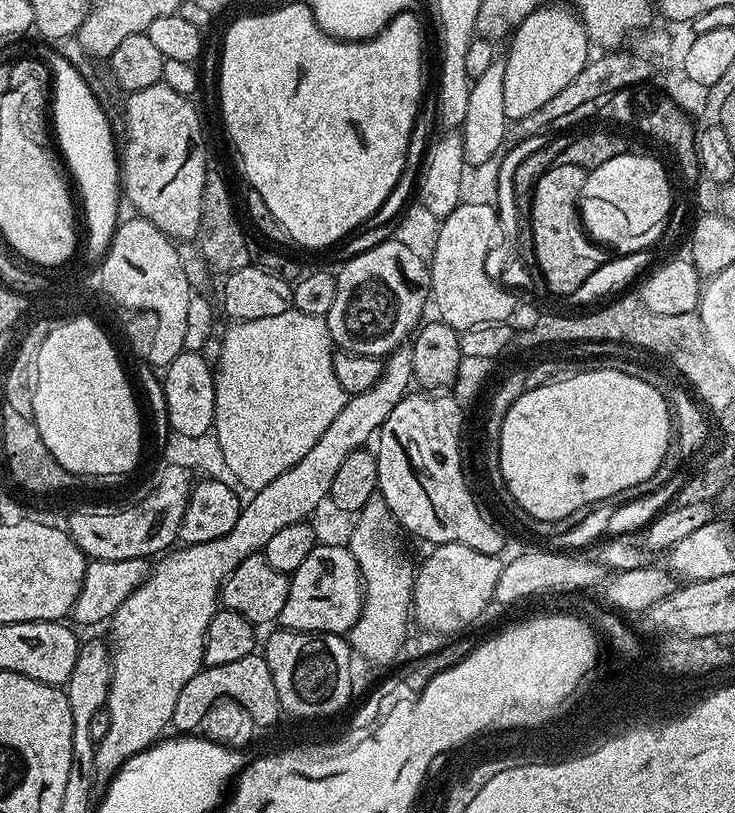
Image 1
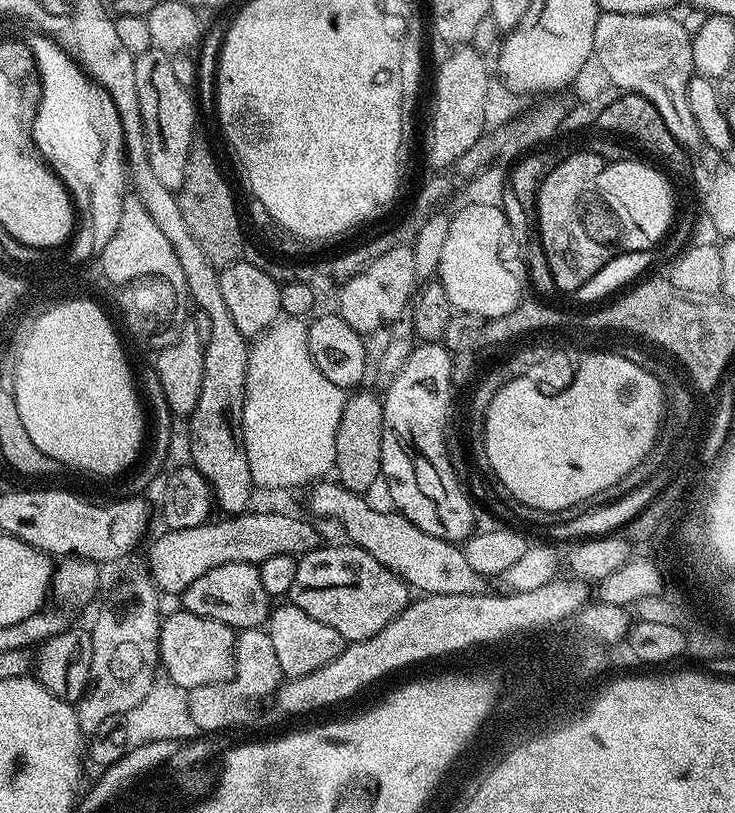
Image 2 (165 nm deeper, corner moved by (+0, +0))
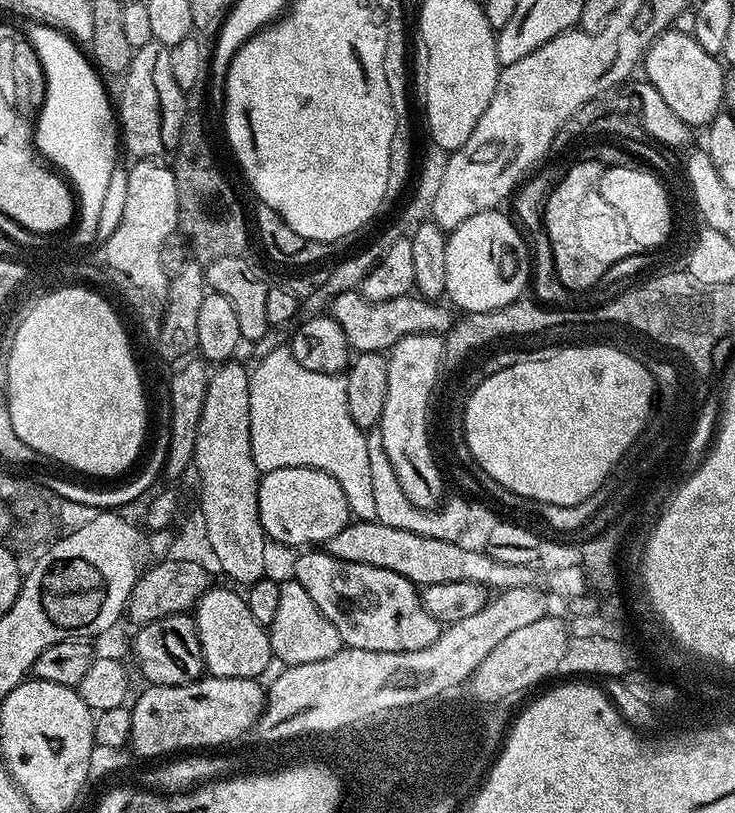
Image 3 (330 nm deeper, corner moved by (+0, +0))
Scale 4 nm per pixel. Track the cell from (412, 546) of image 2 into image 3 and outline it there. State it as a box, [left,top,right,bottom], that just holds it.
[258,468,350,550]

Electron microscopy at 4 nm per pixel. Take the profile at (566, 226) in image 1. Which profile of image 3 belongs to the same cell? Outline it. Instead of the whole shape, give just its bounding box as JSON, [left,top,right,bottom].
[544,158,635,290]

